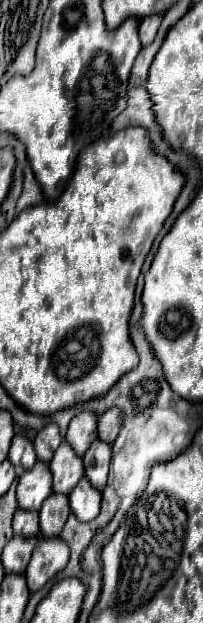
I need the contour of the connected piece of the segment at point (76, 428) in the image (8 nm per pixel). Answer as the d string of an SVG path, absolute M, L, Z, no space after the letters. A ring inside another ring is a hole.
M94 411L78 413L66 431L66 441L76 451L76 455L84 455L88 447L98 439L98 415Z

